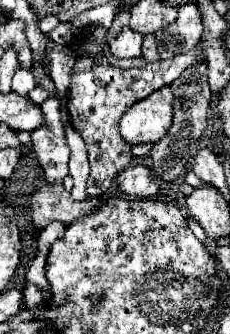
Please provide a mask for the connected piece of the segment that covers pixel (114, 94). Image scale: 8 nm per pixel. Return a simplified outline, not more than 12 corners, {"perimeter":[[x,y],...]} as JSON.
{"perimeter":[[202,45],[142,69],[76,61],[66,107],[88,149],[89,197],[132,163],[126,109],[206,59]]}

